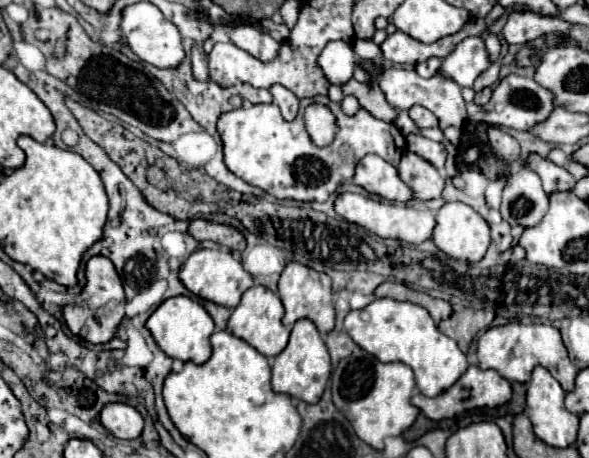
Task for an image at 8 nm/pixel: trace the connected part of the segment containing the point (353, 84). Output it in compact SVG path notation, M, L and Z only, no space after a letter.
M355 78L347 80L345 84L339 86L343 90L343 94L353 94L359 98L359 104L369 110L375 118L381 118L385 122L395 122L397 120L397 110L391 108L381 96L383 92L377 86L369 86L369 84L361 84Z

